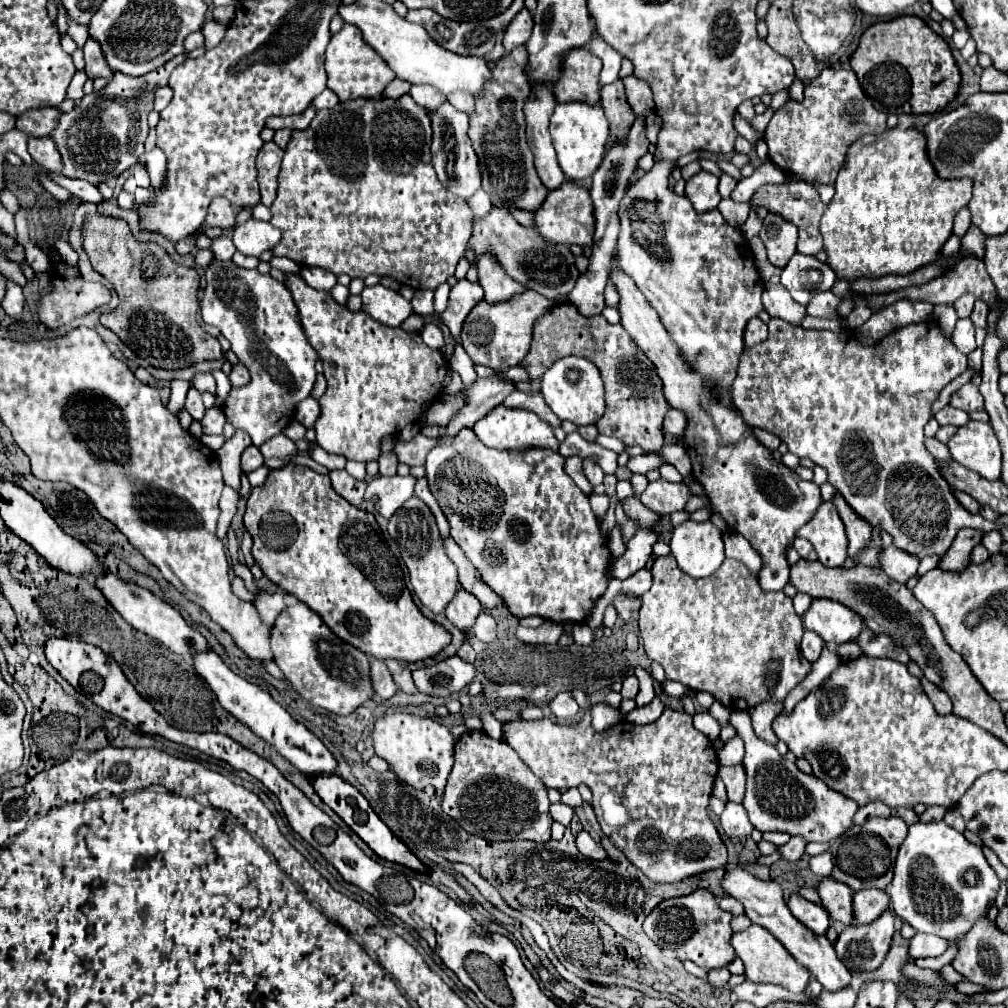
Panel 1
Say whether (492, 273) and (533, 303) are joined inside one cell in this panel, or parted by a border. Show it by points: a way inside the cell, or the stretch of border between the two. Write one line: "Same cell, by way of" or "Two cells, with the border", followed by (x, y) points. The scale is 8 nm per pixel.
Two cells, with the border (483, 299), (493, 304), (509, 300), (517, 293), (524, 292), (525, 289)

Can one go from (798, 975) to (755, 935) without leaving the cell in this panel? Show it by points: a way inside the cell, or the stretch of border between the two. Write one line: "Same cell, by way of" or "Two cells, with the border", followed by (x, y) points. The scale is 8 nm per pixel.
Same cell, by way of (773, 956)

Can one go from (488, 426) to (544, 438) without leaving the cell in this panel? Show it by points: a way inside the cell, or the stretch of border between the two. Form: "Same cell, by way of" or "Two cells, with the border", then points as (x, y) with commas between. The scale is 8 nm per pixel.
Same cell, by way of (515, 433)

